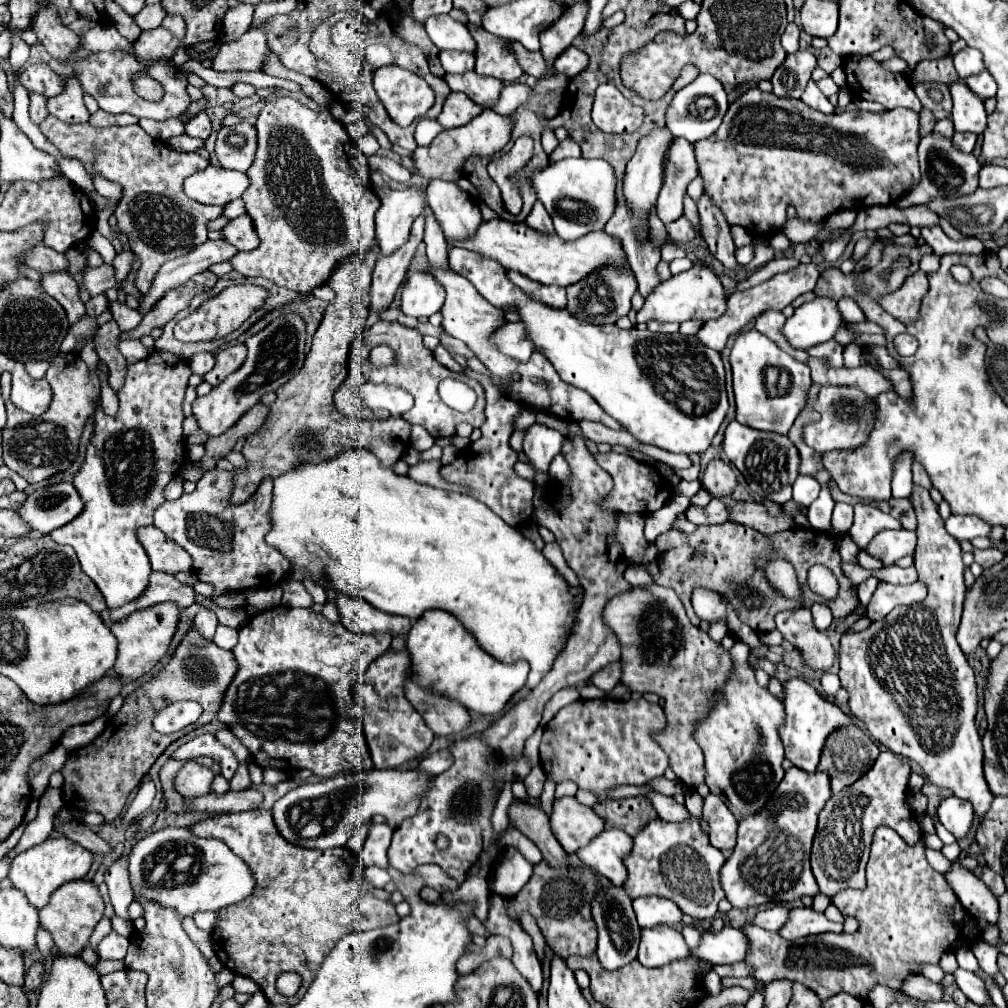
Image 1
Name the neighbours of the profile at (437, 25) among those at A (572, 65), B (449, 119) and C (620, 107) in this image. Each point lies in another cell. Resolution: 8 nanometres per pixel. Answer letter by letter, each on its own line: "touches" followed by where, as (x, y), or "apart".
A: apart
B: apart
C: apart

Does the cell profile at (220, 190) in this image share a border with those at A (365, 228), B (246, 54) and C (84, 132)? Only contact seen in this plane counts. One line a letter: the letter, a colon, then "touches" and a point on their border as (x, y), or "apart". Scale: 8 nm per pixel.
A: touches (247, 186)
B: apart
C: touches (195, 199)

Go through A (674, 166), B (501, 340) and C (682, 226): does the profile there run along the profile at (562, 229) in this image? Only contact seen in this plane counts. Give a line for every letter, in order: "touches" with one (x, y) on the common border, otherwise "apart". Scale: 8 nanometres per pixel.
A: apart
B: apart
C: apart

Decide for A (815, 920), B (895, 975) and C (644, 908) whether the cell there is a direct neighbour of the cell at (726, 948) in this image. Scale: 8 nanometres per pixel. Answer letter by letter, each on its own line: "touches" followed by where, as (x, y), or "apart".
A: apart
B: touches (747, 943)
C: apart

